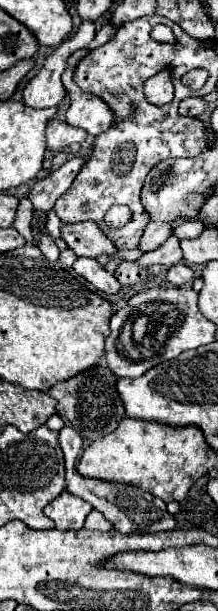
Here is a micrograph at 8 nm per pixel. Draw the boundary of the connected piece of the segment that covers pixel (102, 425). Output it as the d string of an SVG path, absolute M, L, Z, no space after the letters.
M98 363L92 369L86 369L78 375L74 375L72 379L60 381L48 389L48 395L52 395L58 401L56 413L66 421L66 425L70 425L74 431L78 431L84 445L90 445L92 441L114 431L118 427L120 419L126 415L120 395L116 391L116 381L118 379L116 379L116 375L112 375L108 365Z

